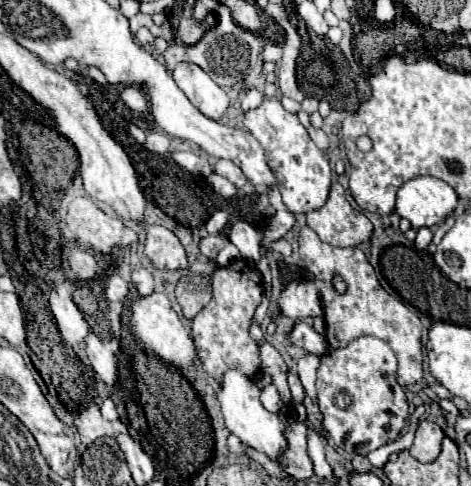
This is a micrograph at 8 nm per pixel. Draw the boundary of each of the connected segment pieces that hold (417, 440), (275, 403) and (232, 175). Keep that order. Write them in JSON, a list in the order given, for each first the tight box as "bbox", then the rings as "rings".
[{"bbox":[410,420,444,462],"rings":[[[422,420],[416,428],[416,436],[414,436],[410,454],[420,462],[434,462],[440,454],[442,438],[444,438],[444,430],[436,422]]]},{"bbox":[260,386,280,414],"rings":[[[266,386],[264,390],[262,390],[262,396],[260,396],[260,402],[262,402],[262,406],[268,410],[268,412],[274,412],[274,414],[278,414],[280,412],[280,394],[278,394],[278,390],[276,390],[276,386]]]},{"bbox":[214,160,246,188],"rings":[[[218,160],[214,164],[214,172],[228,178],[232,184],[236,184],[238,188],[242,188],[246,184],[246,176],[242,174],[242,170],[234,164],[234,162],[228,162],[228,160]]]}]

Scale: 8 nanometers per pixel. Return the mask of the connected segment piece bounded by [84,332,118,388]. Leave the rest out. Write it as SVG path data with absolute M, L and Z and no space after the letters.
M88 332L86 336L86 356L94 368L94 372L106 382L108 388L112 388L118 380L118 370L116 370L116 356L104 348L102 340L94 334Z

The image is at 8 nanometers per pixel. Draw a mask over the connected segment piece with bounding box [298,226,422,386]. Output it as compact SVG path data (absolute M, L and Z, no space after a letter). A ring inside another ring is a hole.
M304 226L300 230L298 238L299 254L306 269L314 276L314 282L320 290L322 296L322 306L324 306L324 320L326 320L326 338L330 348L344 348L352 338L358 336L376 336L382 338L390 344L398 358L398 384L400 386L410 386L422 380L422 324L420 324L419 312L404 300L398 300L390 296L378 282L374 268L368 264L364 252L360 248L334 248L318 238L318 234ZM334 276L340 276L346 282L346 292L336 292L334 288Z

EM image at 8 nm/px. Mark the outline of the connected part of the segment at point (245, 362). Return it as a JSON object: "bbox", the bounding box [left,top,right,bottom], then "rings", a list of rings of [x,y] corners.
{"bbox":[192,260,262,382],"rings":[[[234,260],[232,264],[214,270],[212,300],[192,320],[192,338],[196,342],[202,368],[214,380],[220,382],[228,368],[238,368],[248,374],[248,378],[254,378],[260,372],[260,350],[250,336],[250,320],[262,302],[262,294],[262,276],[254,262]]]}

